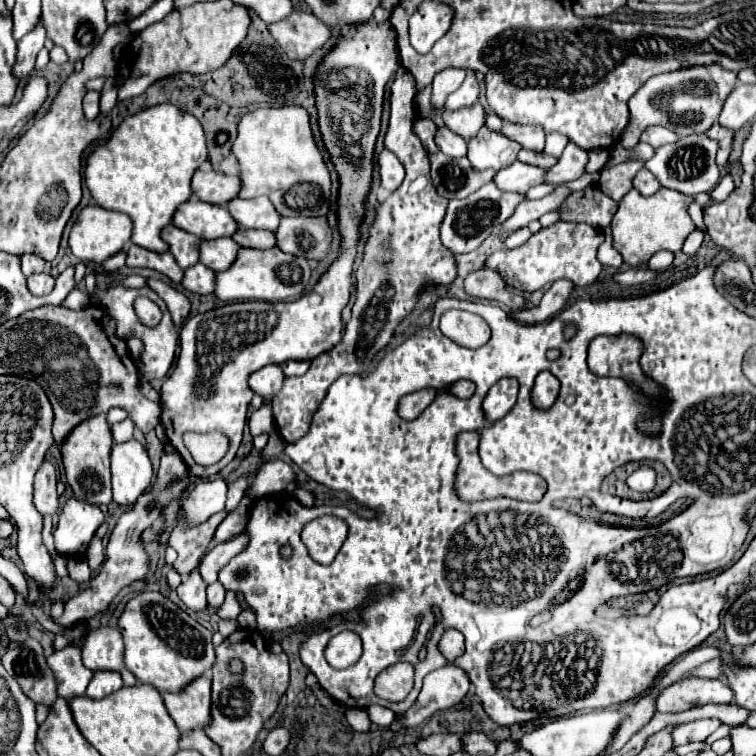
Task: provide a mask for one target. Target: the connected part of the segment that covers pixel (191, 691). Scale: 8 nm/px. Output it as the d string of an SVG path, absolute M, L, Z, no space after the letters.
M210 672L188 682L182 692L164 692L164 704L180 732L202 728L210 720Z

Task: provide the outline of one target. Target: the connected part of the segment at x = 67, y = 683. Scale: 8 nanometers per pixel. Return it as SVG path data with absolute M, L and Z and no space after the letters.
M76 646L54 650L46 662L56 678L56 692L60 698L82 696L86 692L86 686L92 680L92 670L82 664Z

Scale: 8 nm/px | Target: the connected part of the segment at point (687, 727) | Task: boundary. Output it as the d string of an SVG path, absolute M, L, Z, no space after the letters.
M700 718L686 724L680 724L672 730L672 742L674 744L690 744L690 742L702 742L706 740L716 728L720 726L720 720L712 718Z

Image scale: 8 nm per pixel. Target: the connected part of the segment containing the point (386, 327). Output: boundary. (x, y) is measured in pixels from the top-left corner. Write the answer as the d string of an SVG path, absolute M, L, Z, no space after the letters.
M400 68L392 84L390 96L390 126L386 132L386 148L392 150L406 168L406 178L398 190L380 204L378 218L370 230L370 238L364 246L364 258L356 270L356 302L352 306L352 318L344 326L344 336L336 348L316 356L310 370L304 376L284 378L280 392L272 398L274 420L286 442L294 442L310 430L312 416L320 408L328 386L342 374L366 374L372 356L384 348L396 324L410 312L424 282L452 284L456 278L456 262L450 250L440 242L438 228L444 220L448 200L438 196L430 180L428 152L414 134L414 96L416 84L410 72Z

